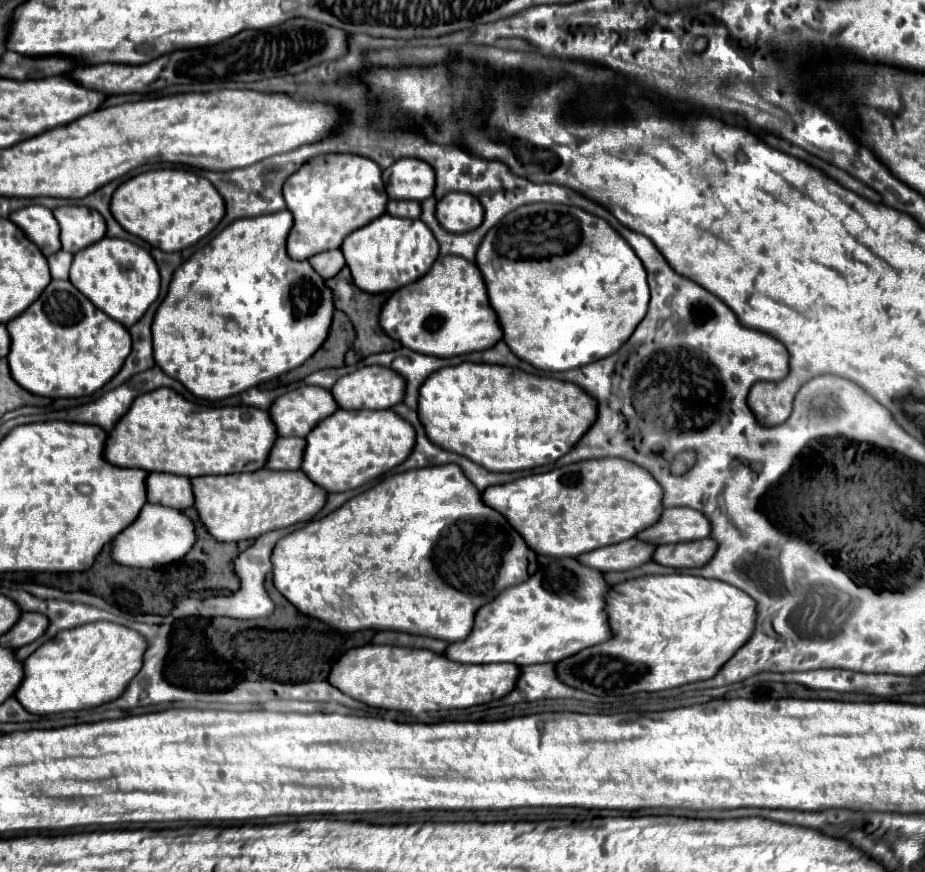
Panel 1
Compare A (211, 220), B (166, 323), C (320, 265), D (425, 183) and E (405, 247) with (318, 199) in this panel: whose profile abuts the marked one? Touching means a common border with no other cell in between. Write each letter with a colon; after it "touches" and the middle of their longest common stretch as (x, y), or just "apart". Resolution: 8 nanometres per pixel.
A: apart
B: touches (287, 237)
C: touches (322, 252)
D: touches (384, 186)
E: touches (361, 226)

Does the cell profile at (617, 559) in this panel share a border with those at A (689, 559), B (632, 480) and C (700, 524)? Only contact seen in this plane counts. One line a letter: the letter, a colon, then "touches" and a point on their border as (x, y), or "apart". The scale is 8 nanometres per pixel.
A: touches (652, 552)
B: touches (604, 546)
C: touches (645, 541)

